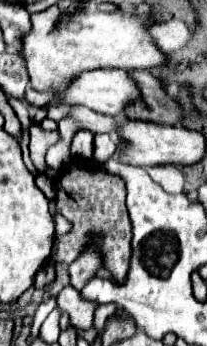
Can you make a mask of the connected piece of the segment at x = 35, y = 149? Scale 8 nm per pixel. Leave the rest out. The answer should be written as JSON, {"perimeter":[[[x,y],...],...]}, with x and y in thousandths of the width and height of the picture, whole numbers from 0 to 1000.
{"perimeter":[[[150,338],[150,361],[140,361],[140,390],[150,390],[150,408],[140,408],[140,436],[150,436],[150,465],[159,477],[217,500],[217,445],[242,422],[266,419],[285,408],[285,379],[266,384],[208,384],[198,373],[198,355],[169,350]]]}

